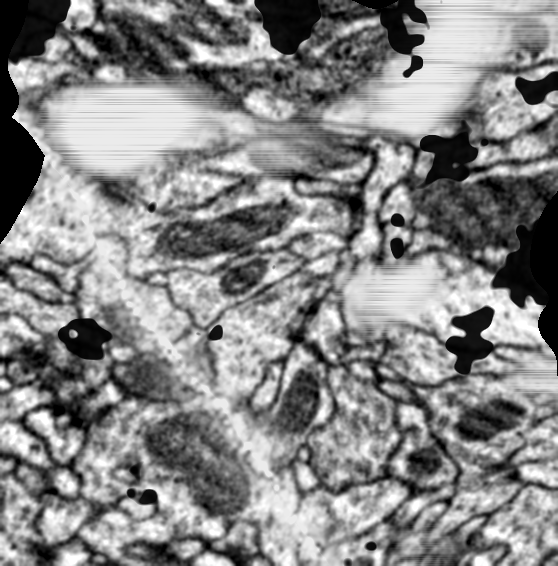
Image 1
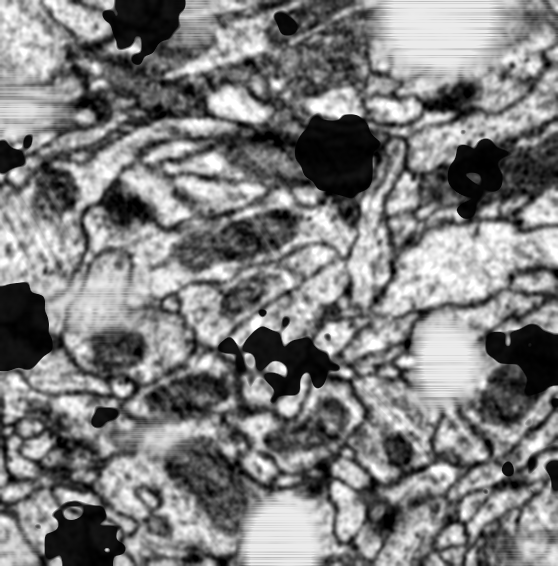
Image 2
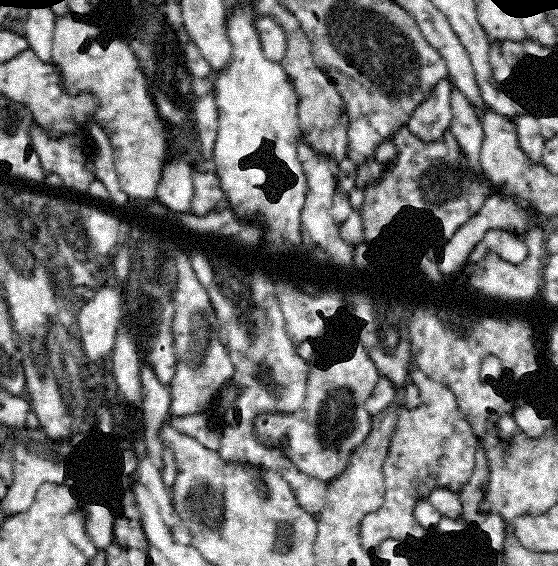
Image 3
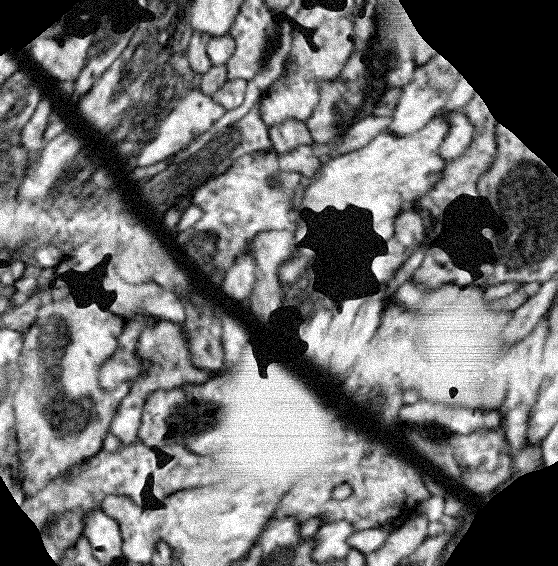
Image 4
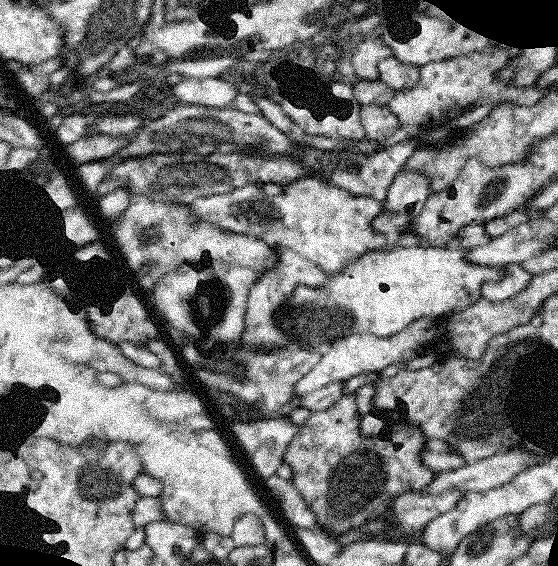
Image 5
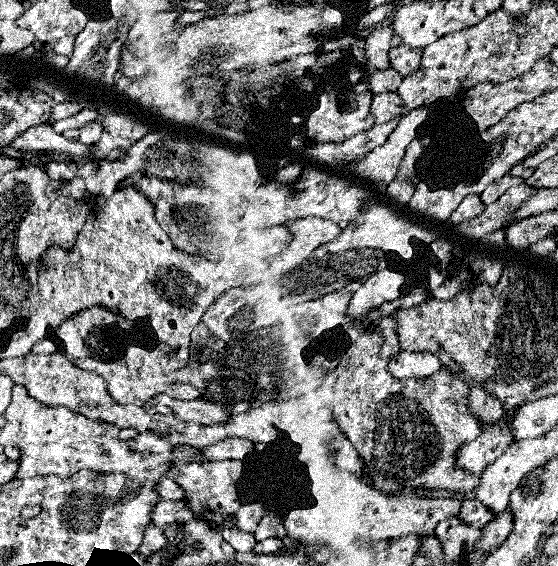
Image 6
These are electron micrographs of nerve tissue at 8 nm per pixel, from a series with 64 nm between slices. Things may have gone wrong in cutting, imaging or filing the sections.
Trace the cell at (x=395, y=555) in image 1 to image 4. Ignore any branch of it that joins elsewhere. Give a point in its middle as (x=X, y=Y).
(x=552, y=400)

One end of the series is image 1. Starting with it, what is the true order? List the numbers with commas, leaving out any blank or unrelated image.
1, 2, 3, 4, 5, 6

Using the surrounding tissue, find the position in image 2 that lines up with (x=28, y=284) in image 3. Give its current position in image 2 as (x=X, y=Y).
(x=269, y=31)

